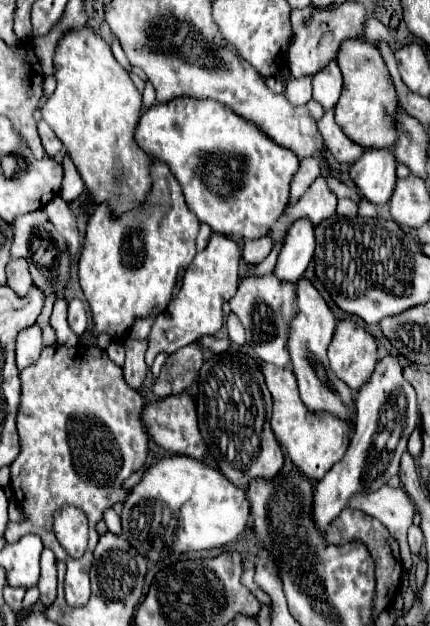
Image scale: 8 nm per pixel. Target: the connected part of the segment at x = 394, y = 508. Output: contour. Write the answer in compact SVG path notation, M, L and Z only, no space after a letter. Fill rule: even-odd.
M381 486L375 492L363 492L355 494L349 498L347 508L359 508L365 514L375 516L377 520L383 520L391 536L399 542L401 546L401 560L405 568L411 568L411 552L407 546L407 530L413 524L413 502L405 494L403 488L391 488L391 486Z

